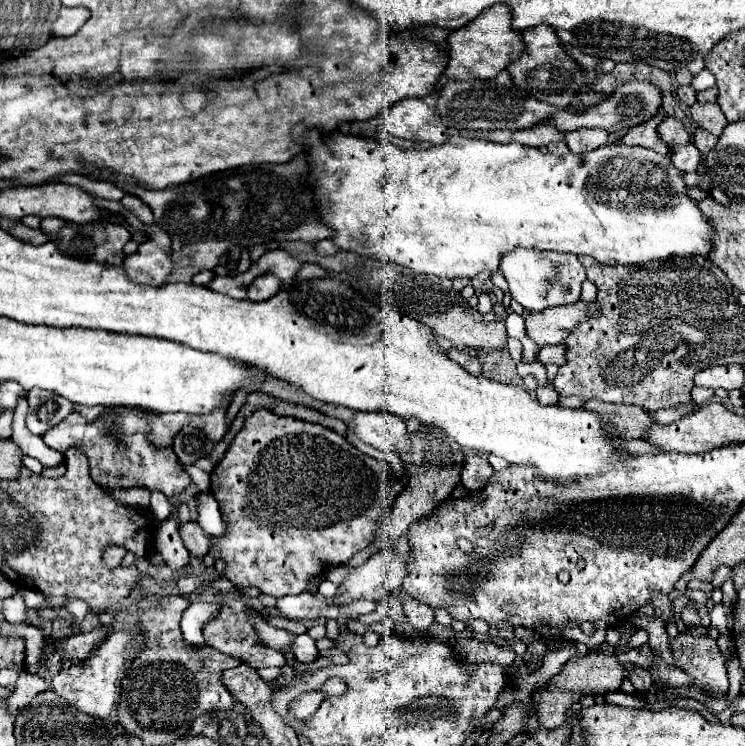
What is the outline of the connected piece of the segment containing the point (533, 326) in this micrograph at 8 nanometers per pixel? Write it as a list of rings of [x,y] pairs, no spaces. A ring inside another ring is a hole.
[[[575,302],[569,306],[547,308],[543,312],[527,314],[525,326],[527,336],[537,342],[537,346],[545,344],[563,344],[567,336],[585,320],[599,316],[599,302]]]

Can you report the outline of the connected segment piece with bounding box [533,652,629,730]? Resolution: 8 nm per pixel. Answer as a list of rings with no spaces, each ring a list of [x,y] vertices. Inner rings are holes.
[[[589,652],[585,656],[573,656],[567,660],[563,670],[553,676],[545,686],[541,686],[535,694],[533,700],[537,698],[537,716],[539,724],[547,730],[563,726],[563,722],[569,716],[569,710],[579,698],[583,696],[599,696],[605,692],[615,692],[621,688],[621,682],[629,676],[629,670],[619,662],[615,654],[597,654]]]

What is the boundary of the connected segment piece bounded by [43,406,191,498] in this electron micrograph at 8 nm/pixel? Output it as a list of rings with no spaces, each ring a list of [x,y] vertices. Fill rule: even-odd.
[[[111,406],[97,420],[87,422],[83,416],[73,412],[67,420],[51,428],[43,440],[49,448],[65,452],[69,446],[81,446],[89,458],[91,480],[105,490],[125,490],[125,488],[147,488],[149,492],[163,492],[165,496],[181,494],[191,478],[177,462],[171,448],[159,448],[149,440],[153,422],[153,412],[141,408],[121,408]]]

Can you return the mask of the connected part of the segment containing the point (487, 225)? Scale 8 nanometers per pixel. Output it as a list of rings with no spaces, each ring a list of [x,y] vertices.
[[[307,132],[307,148],[311,168],[315,168],[315,194],[319,196],[319,212],[321,220],[335,232],[333,242],[339,246],[339,250],[351,250],[361,256],[373,256],[379,260],[397,262],[401,266],[411,268],[419,274],[433,274],[439,278],[455,278],[455,276],[467,276],[473,278],[479,272],[495,272],[499,268],[501,254],[515,248],[537,248],[537,250],[557,250],[557,252],[571,252],[577,256],[589,254],[599,264],[647,264],[647,262],[667,262],[673,260],[673,256],[689,258],[689,256],[709,256],[713,250],[713,236],[715,226],[713,222],[701,212],[697,200],[691,200],[687,194],[687,184],[683,180],[683,172],[679,172],[669,156],[663,156],[655,150],[643,148],[643,146],[627,146],[621,142],[607,144],[603,148],[597,148],[593,152],[585,154],[565,154],[565,156],[553,156],[553,154],[541,154],[535,148],[523,148],[521,144],[495,144],[487,140],[475,140],[475,138],[461,138],[451,136],[445,144],[433,146],[429,150],[401,150],[393,146],[391,142],[383,140],[371,140],[371,138],[357,138],[357,136],[345,136],[339,132],[333,132],[323,140],[319,132]]]

